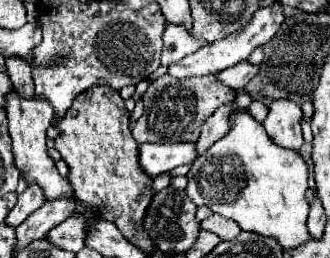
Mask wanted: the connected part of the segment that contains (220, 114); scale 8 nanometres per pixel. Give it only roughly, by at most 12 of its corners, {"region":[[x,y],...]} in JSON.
{"region":[[220,106],[204,124],[196,142],[204,154],[230,128],[228,116],[238,110]]}

